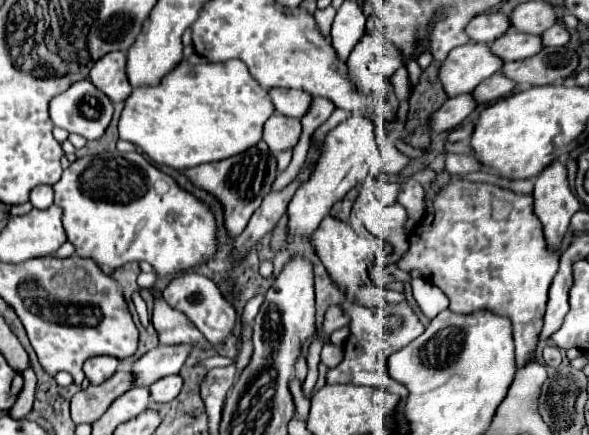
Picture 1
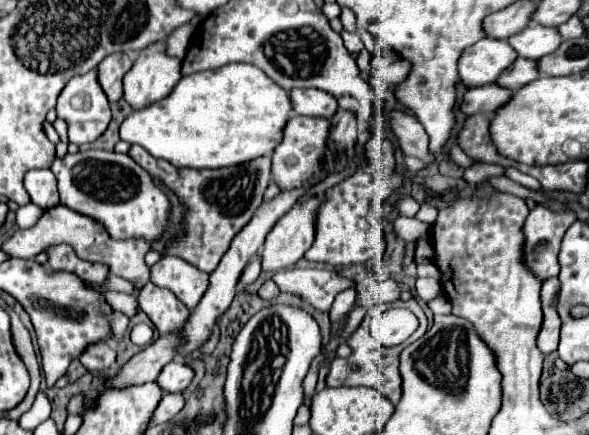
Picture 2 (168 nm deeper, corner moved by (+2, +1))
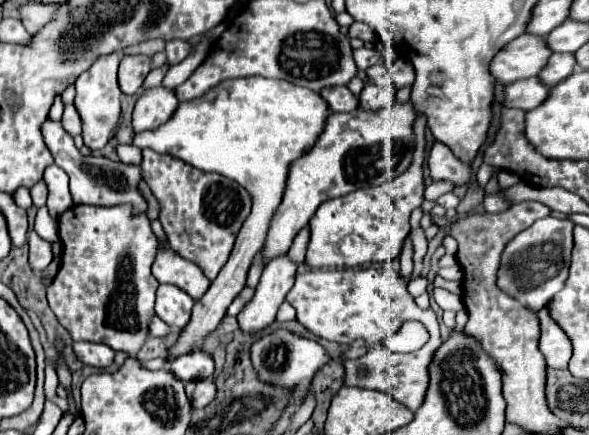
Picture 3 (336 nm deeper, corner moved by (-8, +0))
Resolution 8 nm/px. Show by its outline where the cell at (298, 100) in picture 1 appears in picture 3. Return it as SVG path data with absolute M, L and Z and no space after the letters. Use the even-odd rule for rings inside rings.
M332 86L322 88L320 96L326 98L326 104L332 112L352 112L358 108L358 98L346 86Z

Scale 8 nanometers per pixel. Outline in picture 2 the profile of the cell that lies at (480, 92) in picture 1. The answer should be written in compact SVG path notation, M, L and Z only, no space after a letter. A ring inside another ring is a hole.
M518 57L514 61L514 65L498 77L496 83L510 89L510 91L518 91L520 87L528 85L530 81L534 81L538 77L540 77L540 71L536 69L536 61L528 61L524 57Z

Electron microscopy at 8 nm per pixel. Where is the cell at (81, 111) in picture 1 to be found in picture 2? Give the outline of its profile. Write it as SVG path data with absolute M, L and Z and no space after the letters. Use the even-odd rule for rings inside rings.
M92 69L80 77L72 77L68 85L62 89L56 105L58 117L68 123L68 139L74 145L86 145L96 141L108 127L112 115L110 115L110 105L106 99L106 93L100 89L98 83L98 71Z

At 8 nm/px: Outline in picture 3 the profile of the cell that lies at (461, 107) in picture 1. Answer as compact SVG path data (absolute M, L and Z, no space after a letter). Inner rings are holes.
M526 78L512 82L504 88L504 102L506 108L520 108L520 110L532 110L538 106L548 94L548 88L542 86L538 78Z

